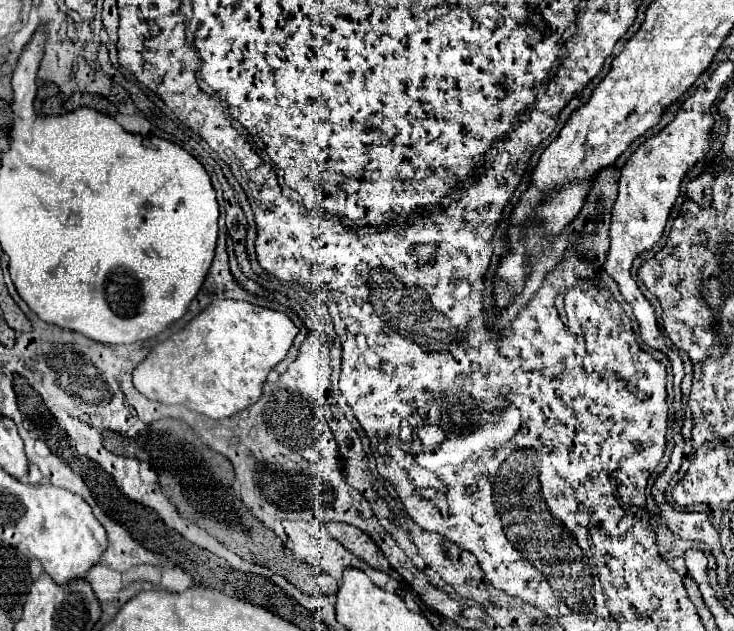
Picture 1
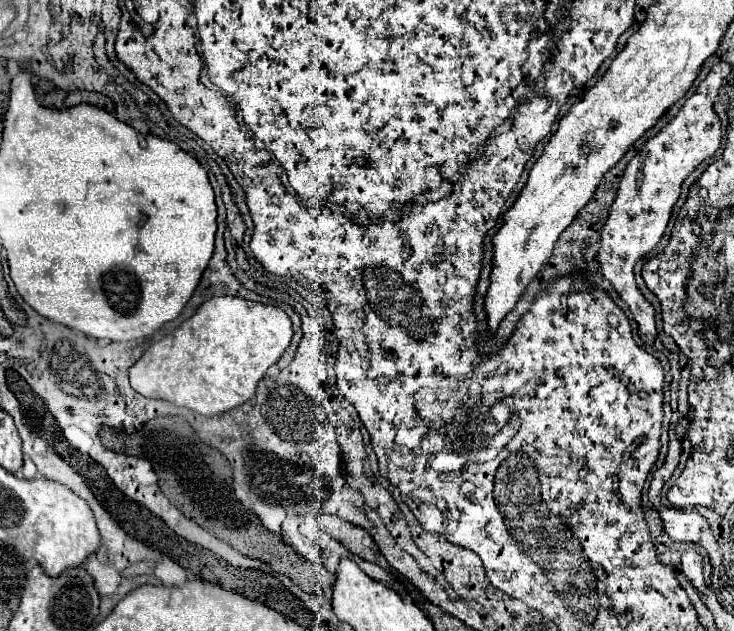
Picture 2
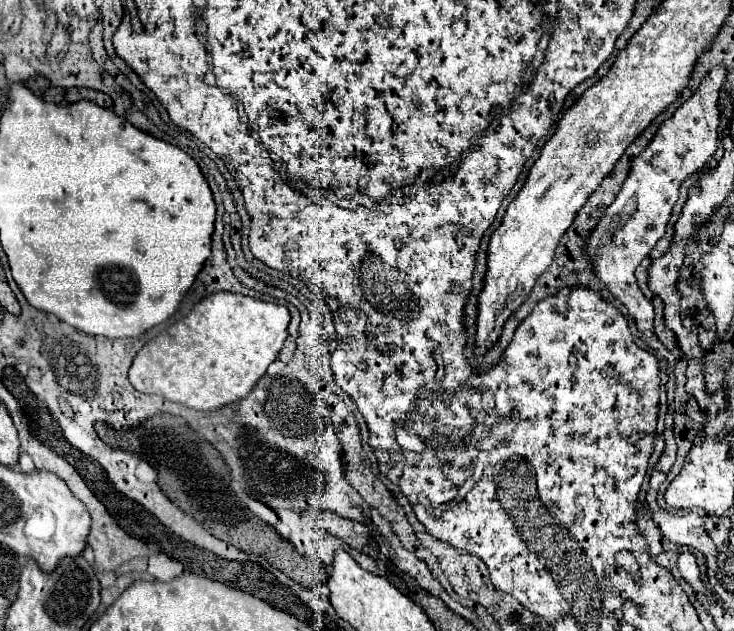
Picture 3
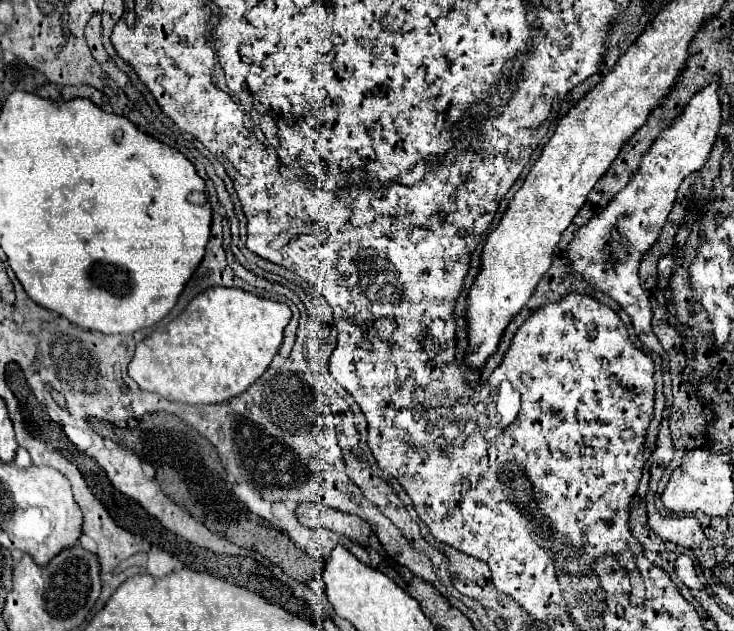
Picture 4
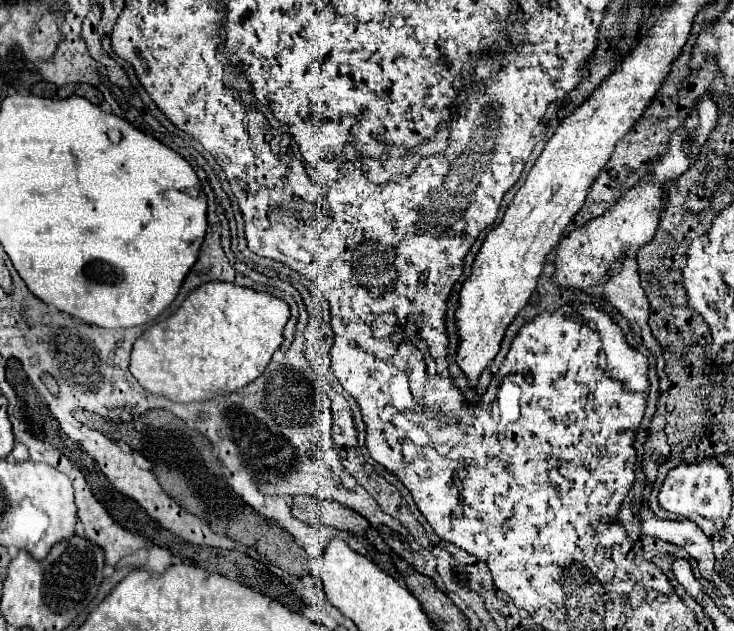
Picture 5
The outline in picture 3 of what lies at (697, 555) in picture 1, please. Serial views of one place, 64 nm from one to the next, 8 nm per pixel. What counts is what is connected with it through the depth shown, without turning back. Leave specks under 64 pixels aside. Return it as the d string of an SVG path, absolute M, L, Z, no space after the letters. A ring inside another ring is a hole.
M682 552L680 558L678 558L678 570L682 574L682 578L694 588L694 592L698 594L698 598L702 600L702 588L706 588L700 580L700 570L698 570L698 564L696 564L696 556L692 552Z

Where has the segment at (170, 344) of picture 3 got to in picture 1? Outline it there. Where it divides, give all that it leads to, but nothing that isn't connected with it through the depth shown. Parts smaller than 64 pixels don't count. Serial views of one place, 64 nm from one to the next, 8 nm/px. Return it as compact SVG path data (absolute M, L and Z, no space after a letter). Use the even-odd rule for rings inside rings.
M214 300L204 312L190 320L184 330L152 348L148 358L134 370L134 386L150 400L162 404L182 404L214 420L230 418L260 400L268 372L286 358L296 334L298 328L284 312L240 300Z

